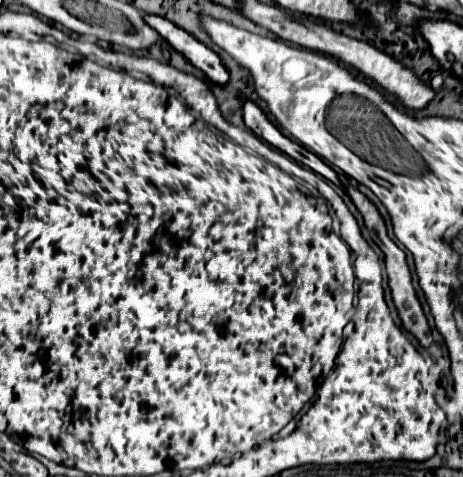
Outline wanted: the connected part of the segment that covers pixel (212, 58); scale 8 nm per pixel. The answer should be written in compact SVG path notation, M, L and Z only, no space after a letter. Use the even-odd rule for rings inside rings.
M143 12L143 20L147 24L151 24L151 28L163 38L167 40L177 52L181 52L195 68L199 68L201 72L205 72L205 76L215 82L215 84L225 84L229 80L229 72L223 66L221 58L207 48L203 42L195 40L189 32L181 30L179 26L175 26L173 22L165 20L163 16L155 16L155 14L147 14Z

